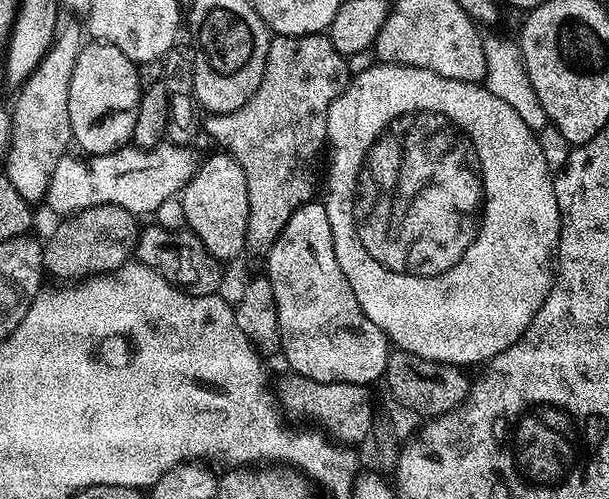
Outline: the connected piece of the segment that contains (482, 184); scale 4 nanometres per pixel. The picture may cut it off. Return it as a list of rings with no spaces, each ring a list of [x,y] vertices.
[[[376,63],[370,69],[365,69],[361,74],[354,76],[349,82],[349,86],[344,89],[335,99],[335,103],[329,105],[329,136],[327,138],[328,148],[333,148],[333,162],[329,165],[329,190],[323,196],[323,204],[327,211],[327,219],[331,223],[331,235],[335,243],[335,259],[339,259],[339,267],[343,267],[343,275],[347,275],[347,283],[351,283],[351,291],[355,291],[355,299],[359,299],[359,307],[379,327],[385,332],[386,337],[398,350],[413,352],[425,360],[442,361],[448,365],[459,365],[470,367],[469,365],[480,366],[489,362],[492,357],[507,351],[511,343],[515,343],[527,331],[531,319],[535,319],[535,311],[543,307],[543,299],[547,299],[549,288],[553,286],[553,274],[555,272],[555,254],[557,251],[557,240],[561,234],[561,212],[559,203],[555,199],[555,187],[553,186],[554,170],[549,168],[547,159],[543,159],[543,147],[539,147],[537,133],[508,104],[503,103],[493,94],[489,88],[481,83],[470,83],[468,81],[456,81],[447,79],[443,75],[435,75],[435,71],[427,71],[419,67],[407,67],[406,65],[391,65],[388,63]]]

